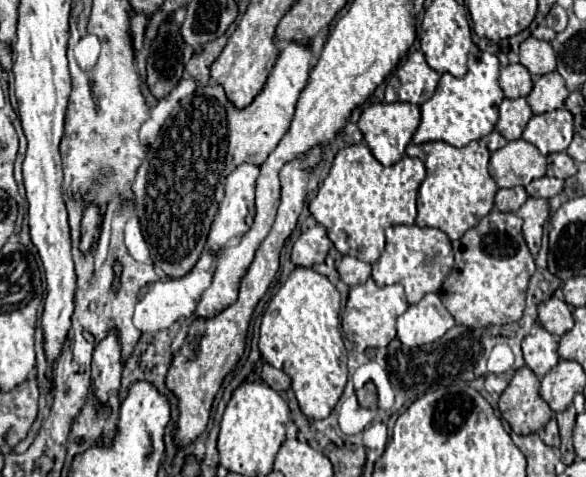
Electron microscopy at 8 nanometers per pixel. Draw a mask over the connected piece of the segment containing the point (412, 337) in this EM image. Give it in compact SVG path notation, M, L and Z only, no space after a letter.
M426 294L418 304L412 304L396 322L396 338L404 346L422 346L442 338L452 326L454 318L440 302L438 294Z

